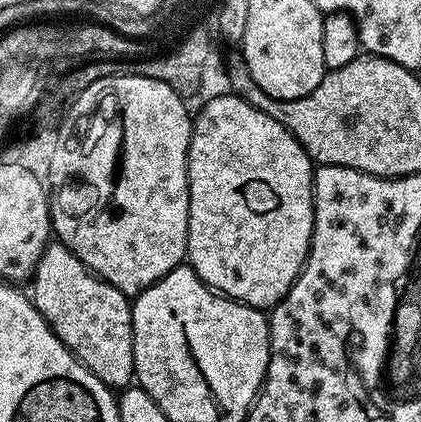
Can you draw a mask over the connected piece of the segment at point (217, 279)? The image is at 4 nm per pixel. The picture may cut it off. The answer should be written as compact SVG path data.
M231 93L206 100L204 108L195 112L188 146L190 217L186 259L200 280L213 291L248 307L271 309L280 303L300 276L310 249L313 178L314 160L274 117L266 117L266 113Z

